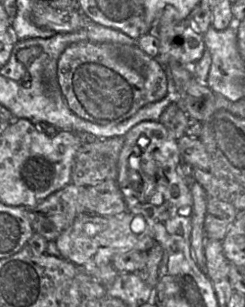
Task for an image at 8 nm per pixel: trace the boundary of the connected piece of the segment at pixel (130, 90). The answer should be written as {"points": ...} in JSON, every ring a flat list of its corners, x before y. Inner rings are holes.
{"points":[[79,41,68,46,57,63,57,78,69,108,80,118,100,124,117,124,135,115,142,107,160,101,168,93,167,70,138,45]]}

